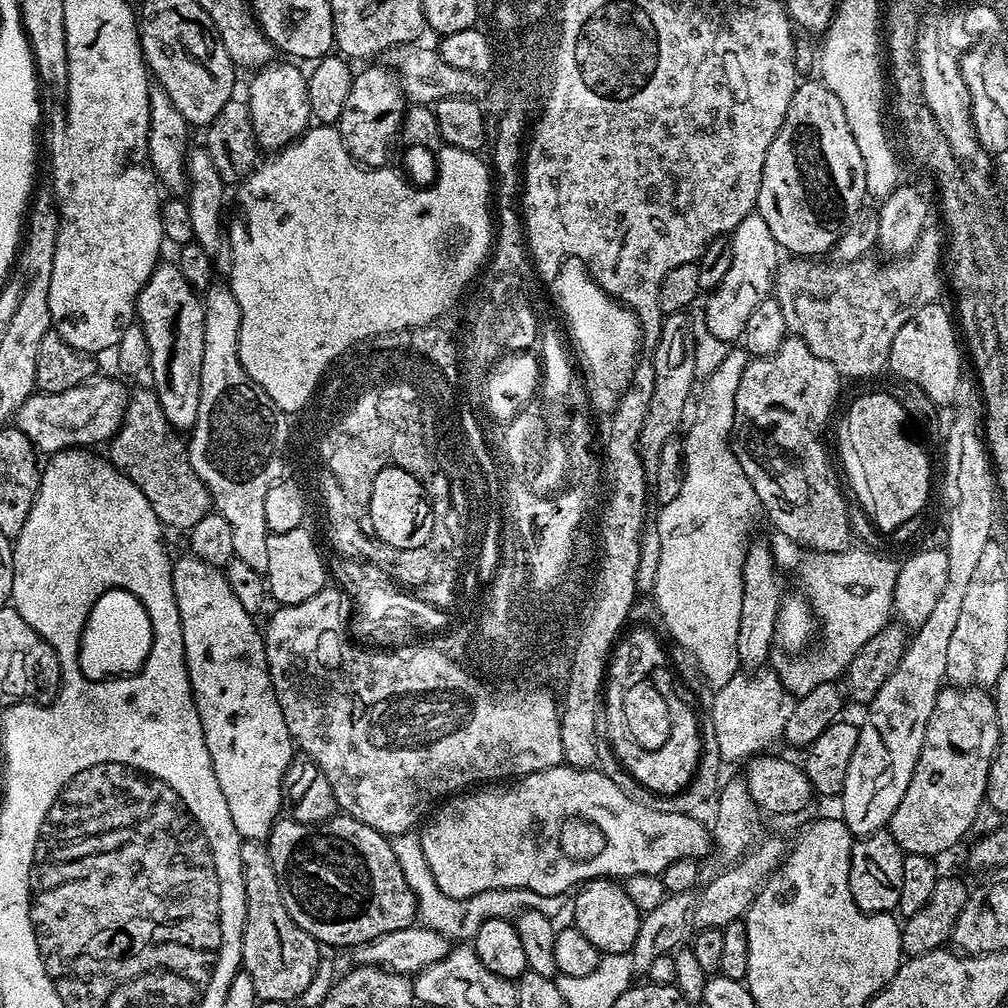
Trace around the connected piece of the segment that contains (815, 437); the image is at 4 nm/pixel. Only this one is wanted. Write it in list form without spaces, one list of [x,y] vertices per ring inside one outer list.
[[[789,338],[782,342],[782,346],[774,354],[749,359],[746,370],[742,370],[742,382],[738,382],[738,394],[736,395],[736,415],[743,421],[737,423],[734,429],[736,457],[742,466],[742,474],[746,474],[746,478],[750,478],[750,486],[754,486],[754,494],[763,515],[764,512],[768,515],[769,522],[776,527],[775,531],[779,535],[788,536],[805,549],[815,550],[817,553],[843,552],[849,547],[850,541],[848,539],[852,536],[852,528],[848,525],[848,504],[844,501],[844,496],[840,493],[840,488],[836,485],[831,470],[828,469],[828,452],[824,449],[824,427],[828,424],[828,411],[836,404],[836,395],[840,392],[840,383],[842,383],[842,377],[834,366],[830,366],[830,362],[818,358],[818,354],[814,354],[808,349],[806,342]]]

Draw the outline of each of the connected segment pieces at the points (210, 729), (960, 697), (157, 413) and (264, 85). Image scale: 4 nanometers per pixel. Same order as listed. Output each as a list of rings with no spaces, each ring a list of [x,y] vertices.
[[[184,554],[181,560],[177,559],[174,564],[174,583],[176,586],[176,601],[178,602],[178,614],[182,622],[182,634],[184,635],[184,653],[186,654],[186,666],[188,667],[188,677],[192,683],[192,693],[194,702],[198,706],[198,714],[202,722],[202,734],[206,740],[206,746],[210,750],[210,762],[214,766],[214,774],[218,778],[218,786],[222,786],[222,798],[226,798],[226,806],[230,806],[230,818],[234,818],[234,826],[238,830],[241,838],[250,840],[267,841],[271,834],[274,821],[281,815],[280,799],[286,796],[286,788],[280,785],[281,778],[287,777],[289,765],[293,761],[293,755],[288,755],[288,744],[290,748],[290,737],[286,718],[281,716],[278,702],[272,694],[272,679],[266,671],[266,654],[264,653],[264,637],[256,636],[255,619],[249,618],[246,613],[241,612],[238,606],[238,598],[234,598],[234,590],[230,590],[230,582],[224,580],[223,571],[218,570],[209,564],[201,564],[197,556]]]
[[[941,687],[913,776],[890,821],[892,836],[905,853],[934,858],[969,835],[975,812],[986,800],[984,791],[999,733],[996,705],[987,691]]]
[[[148,387],[131,393],[126,419],[121,424],[120,431],[110,441],[112,463],[120,469],[122,474],[126,474],[126,478],[130,478],[130,482],[134,482],[134,486],[138,486],[138,490],[142,490],[142,494],[146,494],[146,502],[154,506],[154,514],[158,514],[161,524],[168,530],[172,528],[187,530],[198,526],[198,521],[206,518],[206,514],[214,508],[210,490],[202,482],[202,478],[198,478],[188,457],[187,443],[183,439],[180,441],[180,436],[181,433],[172,427],[166,414],[162,414],[162,406],[158,402],[155,391]]]
[[[273,62],[265,68],[259,69],[248,88],[246,103],[250,110],[252,129],[256,139],[257,149],[268,151],[268,154],[279,153],[280,149],[288,147],[295,140],[301,139],[310,127],[312,111],[310,110],[310,98],[306,98],[308,82],[305,73],[295,68],[292,62],[279,64]]]

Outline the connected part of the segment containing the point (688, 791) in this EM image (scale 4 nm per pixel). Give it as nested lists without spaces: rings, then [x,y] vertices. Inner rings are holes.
[[[708,718],[702,724],[702,755],[700,762],[696,768],[696,773],[689,782],[688,787],[681,790],[676,795],[660,795],[650,791],[639,784],[627,770],[620,764],[619,758],[615,756],[611,742],[607,739],[599,741],[600,749],[596,755],[596,764],[599,771],[606,774],[606,778],[610,778],[610,782],[614,782],[614,786],[618,786],[618,790],[622,790],[622,794],[626,794],[626,798],[634,798],[636,803],[646,806],[650,810],[662,810],[666,814],[696,814],[704,803],[711,801],[717,795],[718,789],[721,787],[720,768],[722,761],[719,756],[718,739],[714,732],[714,722]]]

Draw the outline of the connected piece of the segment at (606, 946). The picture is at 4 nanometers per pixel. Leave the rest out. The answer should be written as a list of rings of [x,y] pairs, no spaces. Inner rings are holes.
[[[612,878],[589,880],[579,889],[576,898],[571,901],[570,914],[574,919],[574,927],[586,934],[594,946],[609,957],[623,957],[631,953],[638,937],[642,913],[640,908],[630,900],[623,883]],[[581,891],[581,892],[580,892]]]

